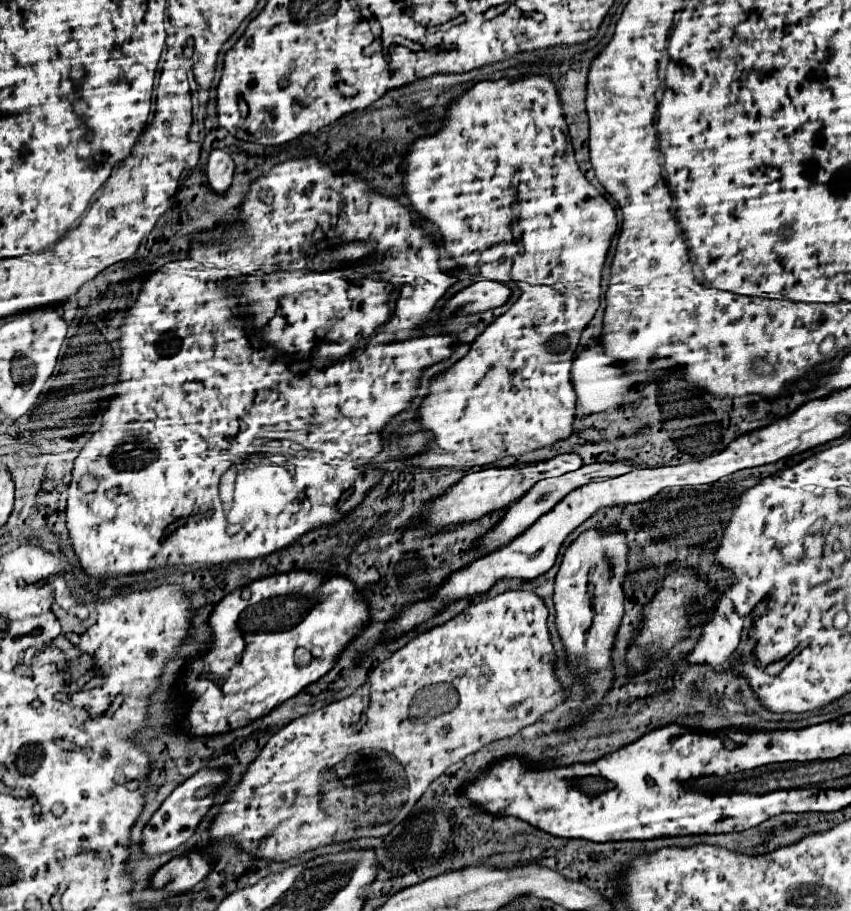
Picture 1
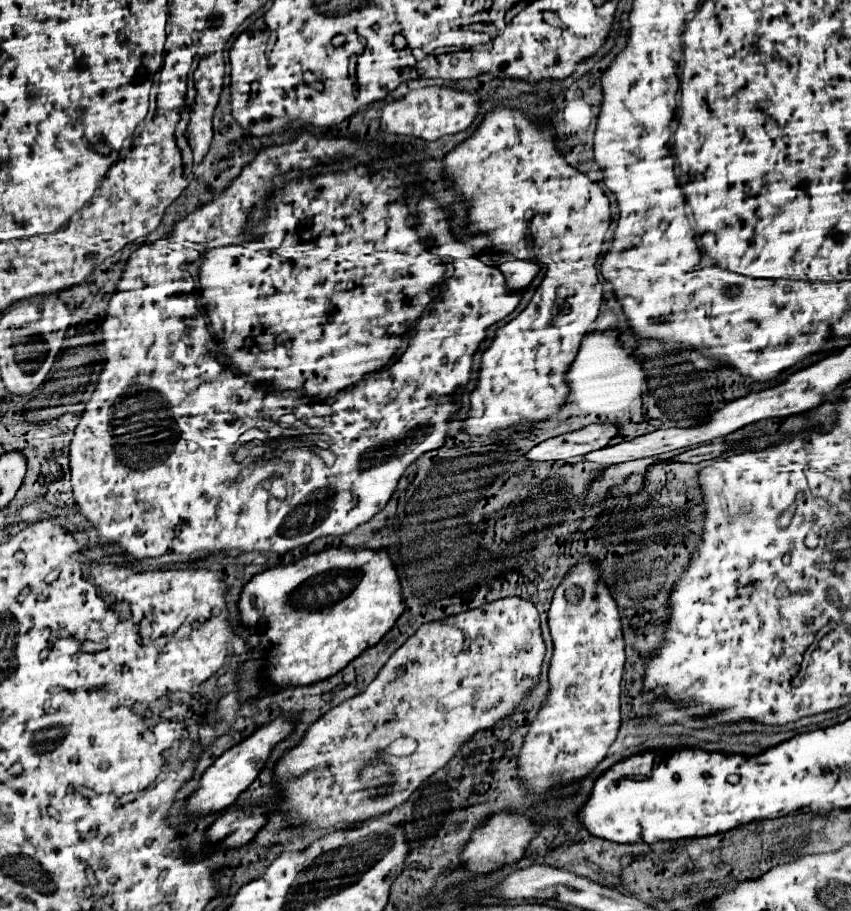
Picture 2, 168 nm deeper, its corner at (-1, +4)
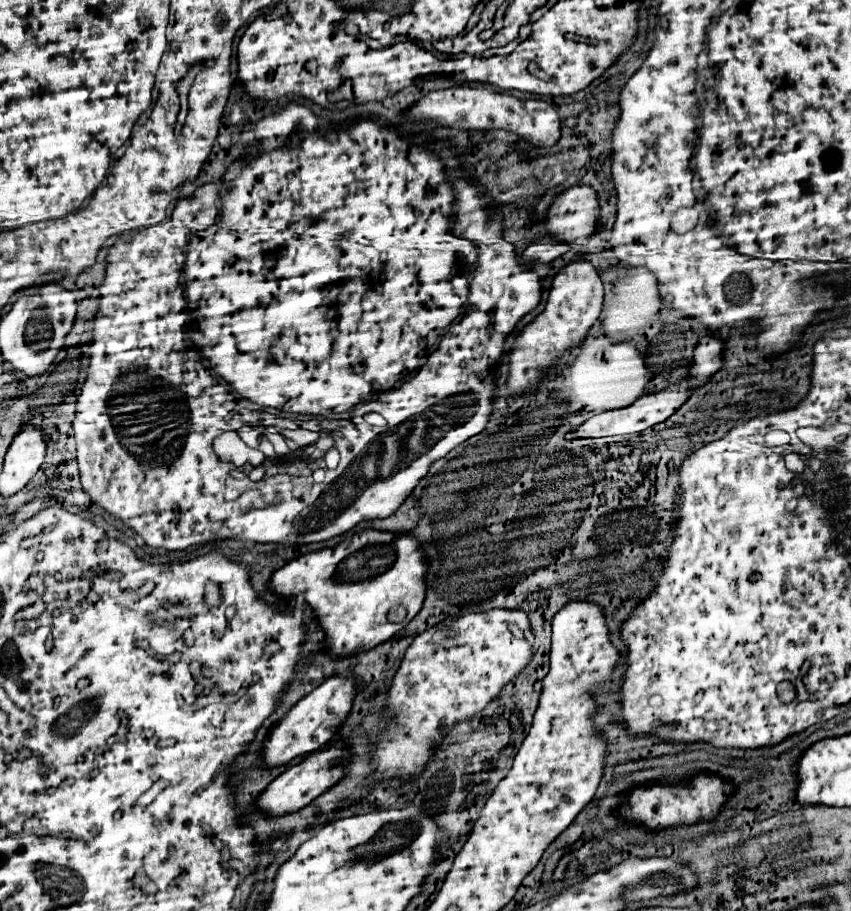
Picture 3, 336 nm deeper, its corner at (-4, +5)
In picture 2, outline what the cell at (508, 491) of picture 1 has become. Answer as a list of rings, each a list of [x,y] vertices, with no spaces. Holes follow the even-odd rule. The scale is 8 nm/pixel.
[[[590,424],[574,432],[566,432],[554,438],[548,438],[534,446],[526,458],[528,460],[570,460],[580,454],[588,454],[592,450],[600,450],[608,446],[608,442],[620,434],[616,424]]]

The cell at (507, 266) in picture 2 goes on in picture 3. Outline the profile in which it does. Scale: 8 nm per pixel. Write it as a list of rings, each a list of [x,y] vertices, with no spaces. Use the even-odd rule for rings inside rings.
[[[539,243],[539,245],[531,245],[521,253],[521,263],[551,263],[553,259],[557,259],[559,255],[567,253],[569,247],[565,243]]]

